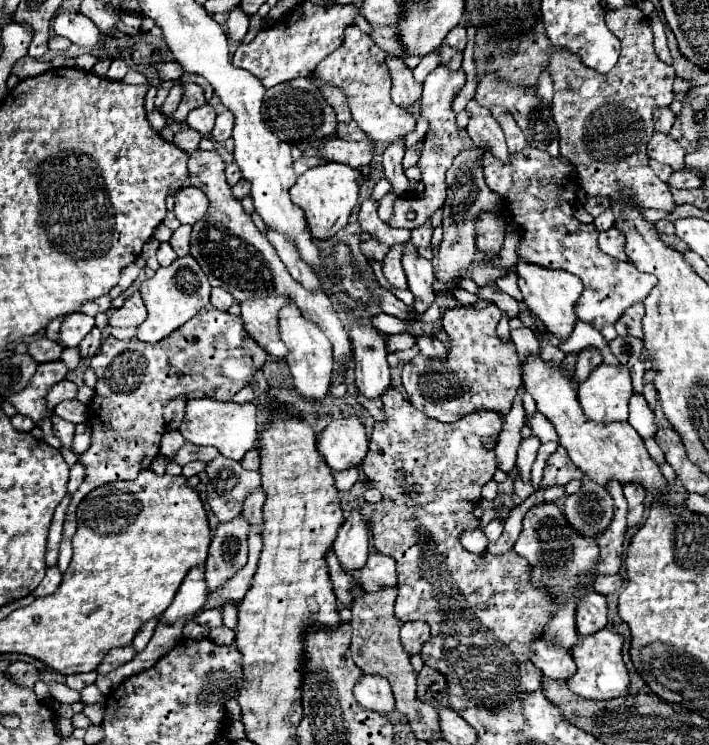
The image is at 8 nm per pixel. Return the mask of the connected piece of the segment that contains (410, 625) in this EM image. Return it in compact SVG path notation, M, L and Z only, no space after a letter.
M404 622L400 628L400 640L408 654L420 654L428 636L430 628L426 622Z

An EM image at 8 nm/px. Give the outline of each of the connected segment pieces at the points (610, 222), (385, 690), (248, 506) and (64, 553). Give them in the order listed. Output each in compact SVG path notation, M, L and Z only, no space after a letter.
M608 207L600 216L594 218L594 226L596 226L599 232L605 231L615 225L615 217L612 212L612 207Z
M364 674L354 686L354 696L368 710L376 710L380 714L394 710L392 686L386 682L384 676Z
M264 488L260 490L254 490L252 494L248 494L248 498L244 500L244 506L242 506L242 516L254 524L254 526L262 526L262 506L264 506Z
M62 536L60 554L58 554L58 568L60 568L62 572L68 568L70 558L72 558L72 544L70 544L70 538L68 538L68 536Z

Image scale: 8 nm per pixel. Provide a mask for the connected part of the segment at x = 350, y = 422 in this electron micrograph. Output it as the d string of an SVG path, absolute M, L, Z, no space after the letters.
M344 416L326 426L316 448L334 472L342 472L362 464L368 454L368 436L360 418Z

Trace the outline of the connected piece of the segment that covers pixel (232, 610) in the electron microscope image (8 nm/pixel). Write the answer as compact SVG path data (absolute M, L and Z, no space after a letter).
M228 602L228 604L224 604L220 610L222 610L222 614L224 614L224 624L234 630L236 624L238 624L238 610L236 610L236 606L234 606L232 602Z

